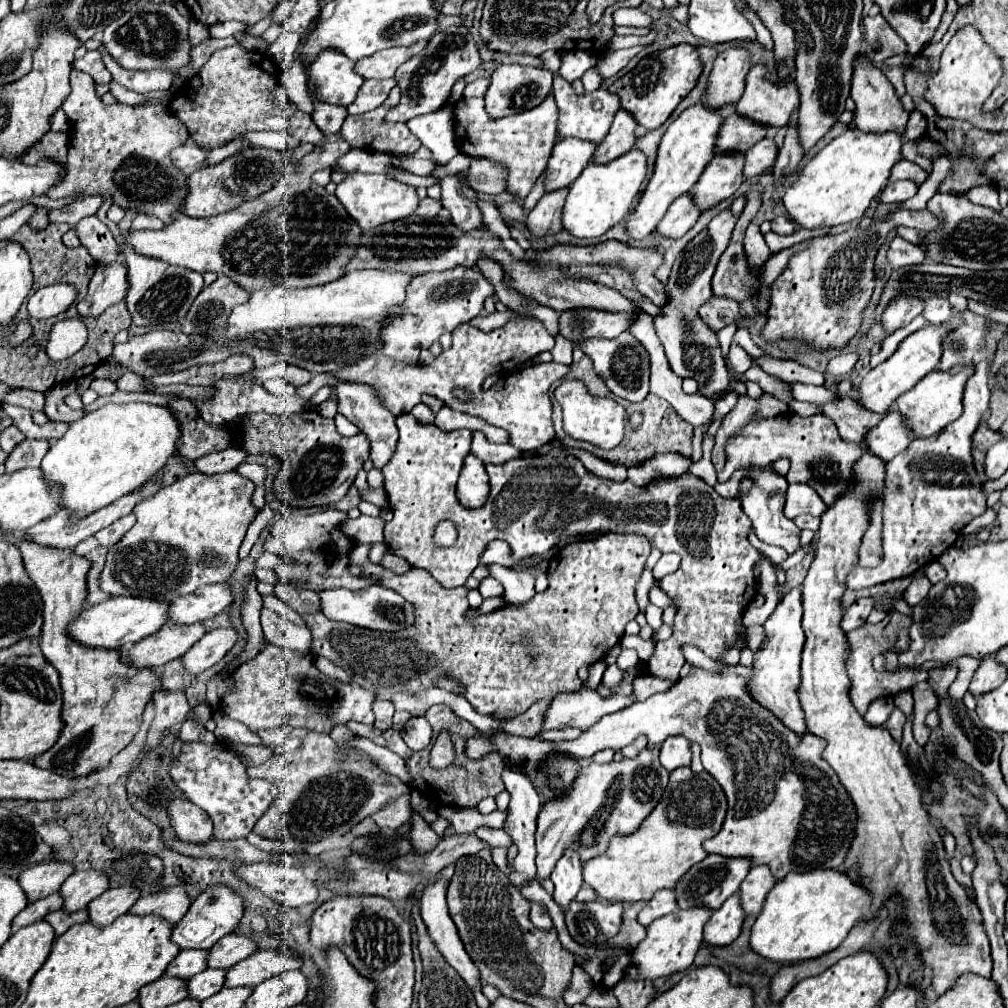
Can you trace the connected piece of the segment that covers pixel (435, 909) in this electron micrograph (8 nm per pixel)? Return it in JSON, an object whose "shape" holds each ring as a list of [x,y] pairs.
{"shape":[[[437,876],[429,878],[425,890],[423,890],[423,896],[421,896],[421,918],[427,926],[427,932],[433,940],[433,944],[439,948],[439,952],[443,954],[443,958],[447,960],[449,966],[455,968],[455,972],[459,972],[459,976],[465,980],[465,984],[469,988],[475,988],[475,986],[481,986],[481,976],[479,976],[479,970],[475,968],[473,960],[469,958],[469,954],[465,952],[463,948],[463,942],[459,940],[459,934],[457,934],[457,928],[447,912],[447,902],[445,902],[445,888],[447,888],[447,880],[439,880]]]}

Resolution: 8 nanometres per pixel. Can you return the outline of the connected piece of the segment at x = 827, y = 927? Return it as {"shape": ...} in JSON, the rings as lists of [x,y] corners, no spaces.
{"shape":[[[819,868],[785,876],[767,894],[763,910],[753,924],[749,944],[757,954],[781,964],[817,958],[847,938],[849,930],[871,908],[871,900],[871,892],[841,870]]]}

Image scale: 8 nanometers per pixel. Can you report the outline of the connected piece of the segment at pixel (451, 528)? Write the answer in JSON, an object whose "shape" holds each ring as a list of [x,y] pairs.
{"shape":[[[441,520],[435,526],[435,544],[439,546],[453,546],[457,540],[457,530],[453,520]]]}

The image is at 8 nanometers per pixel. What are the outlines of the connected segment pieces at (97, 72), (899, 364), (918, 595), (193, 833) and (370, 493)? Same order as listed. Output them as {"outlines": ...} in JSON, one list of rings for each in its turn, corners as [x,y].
{"outlines":[[[[93,50],[93,52],[87,52],[83,58],[75,60],[75,70],[79,72],[87,72],[93,76],[95,82],[99,84],[107,84],[111,80],[111,74],[105,70],[105,64],[101,60],[101,52],[99,50]]],[[[949,322],[943,324],[927,324],[921,330],[913,332],[911,336],[907,336],[899,348],[895,350],[895,354],[891,358],[887,358],[883,364],[879,364],[877,368],[873,368],[861,382],[859,388],[859,404],[873,410],[873,412],[885,412],[889,410],[889,406],[907,390],[911,390],[925,374],[933,372],[941,360],[943,354],[943,340],[951,334],[953,326]]],[[[913,576],[913,582],[907,586],[907,590],[905,590],[905,600],[911,604],[911,606],[915,606],[915,604],[919,604],[921,600],[925,600],[927,598],[927,592],[931,590],[931,582],[923,576],[923,578],[915,578]]],[[[173,800],[169,804],[171,826],[177,832],[177,838],[189,844],[207,844],[213,836],[213,824],[207,812],[199,806],[191,804],[189,800]]],[[[377,488],[377,490],[367,490],[367,492],[363,492],[361,494],[361,498],[363,500],[367,500],[367,502],[373,502],[373,504],[377,504],[377,506],[381,506],[381,508],[385,508],[385,504],[387,504],[387,492],[383,490],[383,488]]]]}

